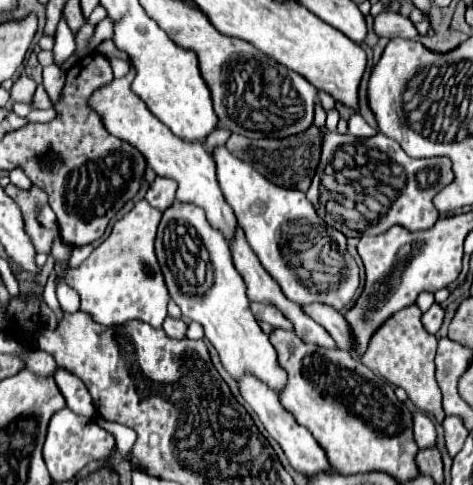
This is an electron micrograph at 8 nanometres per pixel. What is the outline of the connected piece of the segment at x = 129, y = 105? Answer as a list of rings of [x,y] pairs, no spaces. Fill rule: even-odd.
[[[131,68],[128,76],[124,76],[120,80],[112,80],[108,86],[98,89],[90,97],[91,108],[102,116],[102,122],[104,122],[104,127],[108,132],[130,142],[132,146],[136,146],[144,154],[148,166],[158,176],[166,176],[178,184],[178,192],[176,192],[178,202],[190,202],[190,204],[196,204],[198,208],[202,208],[206,212],[206,220],[210,222],[210,226],[218,228],[224,234],[226,242],[232,244],[232,240],[236,236],[238,222],[236,222],[232,208],[226,204],[222,190],[218,188],[214,160],[208,156],[208,152],[204,150],[202,144],[186,142],[186,140],[180,140],[178,136],[174,136],[148,110],[146,104],[142,104],[142,100],[138,100],[138,96],[134,96],[131,84],[135,76],[136,72]]]

